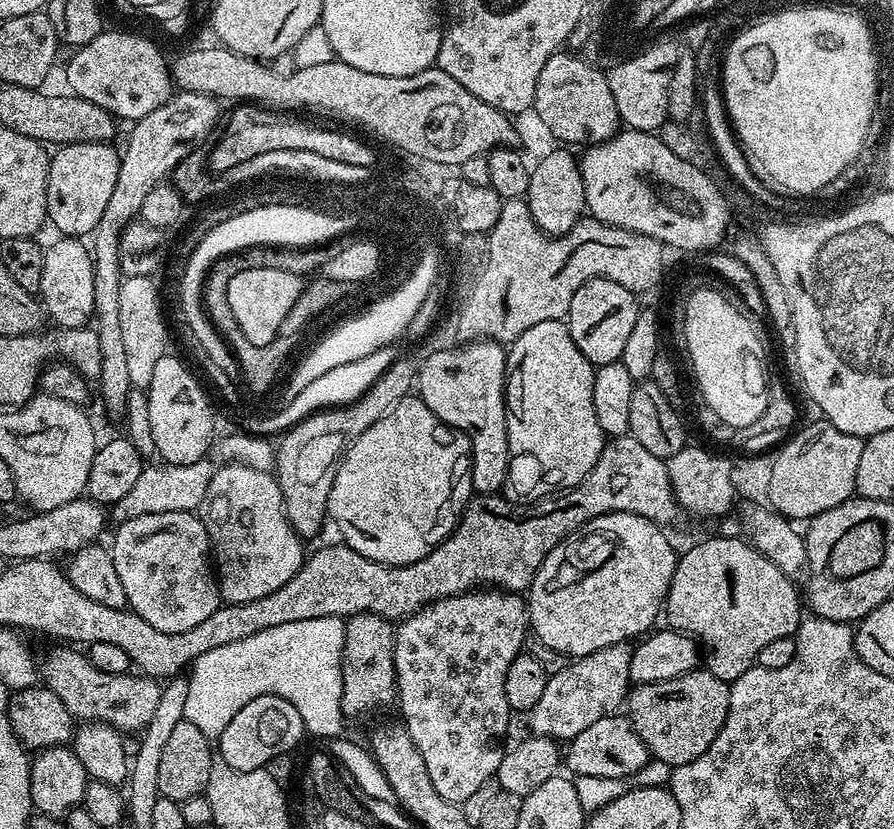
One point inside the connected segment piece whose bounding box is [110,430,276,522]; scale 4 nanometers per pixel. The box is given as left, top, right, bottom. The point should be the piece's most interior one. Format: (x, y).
(161, 488)

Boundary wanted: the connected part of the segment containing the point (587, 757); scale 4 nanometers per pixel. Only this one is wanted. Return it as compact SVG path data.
M620 714L598 718L598 722L593 722L587 730L582 730L582 734L566 744L566 768L568 764L567 771L573 777L589 775L623 781L626 776L635 777L649 761L648 748L633 730L631 720Z

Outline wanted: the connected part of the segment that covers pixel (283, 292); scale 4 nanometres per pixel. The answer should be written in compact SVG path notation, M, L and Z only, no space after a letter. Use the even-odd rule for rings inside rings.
M250 269L230 278L229 304L238 320L242 333L254 346L266 347L281 331L283 318L303 294L305 281L298 273L287 273L280 269Z

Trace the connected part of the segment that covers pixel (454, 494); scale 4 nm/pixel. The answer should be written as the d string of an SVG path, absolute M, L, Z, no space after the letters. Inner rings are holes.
M409 394L403 396L385 416L378 418L378 422L374 422L374 426L370 426L370 430L366 430L358 439L353 440L348 445L340 463L334 469L332 489L328 495L327 515L330 517L331 523L332 520L336 523L336 528L340 531L339 539L358 554L362 554L368 560L373 560L375 564L385 566L413 564L426 558L426 554L433 552L445 538L452 535L456 523L460 520L465 506L473 495L472 443L470 438L466 433L459 432L457 428L452 428L446 422L442 422L442 418L438 418L438 414L434 414L434 410L430 410L430 406L426 406L426 402L421 400L419 395Z

